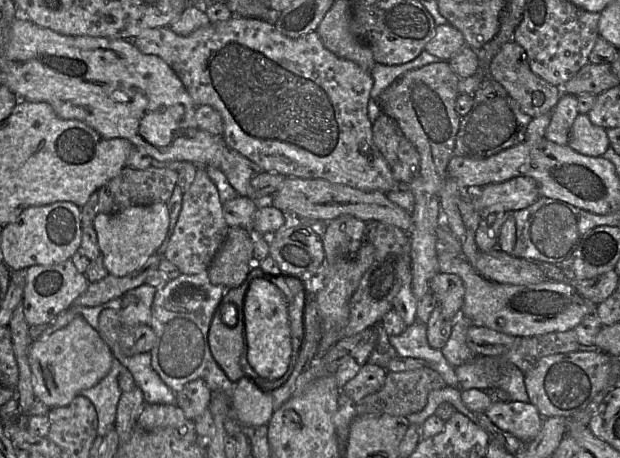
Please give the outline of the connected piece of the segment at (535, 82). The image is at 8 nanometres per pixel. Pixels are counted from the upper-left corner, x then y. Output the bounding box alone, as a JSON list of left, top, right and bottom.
[488,41,562,118]

